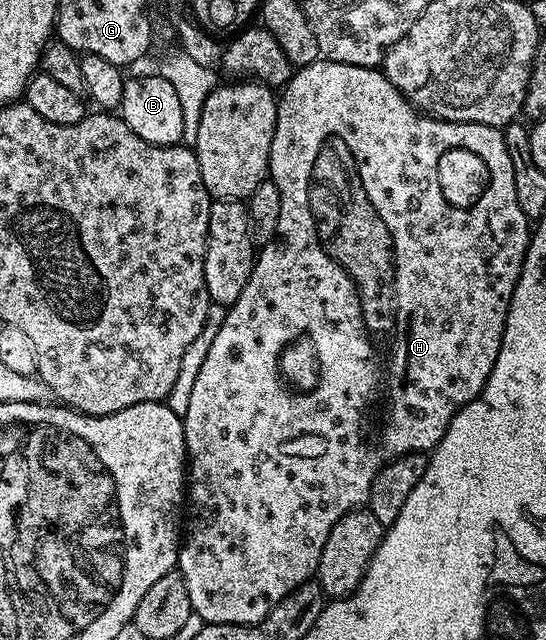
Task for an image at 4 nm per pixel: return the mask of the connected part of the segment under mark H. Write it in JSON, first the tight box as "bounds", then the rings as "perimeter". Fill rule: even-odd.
{"bounds":[178,58,530,624],"perimeter":[[[321,58],[315,60],[313,64],[307,64],[305,68],[296,68],[278,96],[274,138],[270,142],[268,176],[278,186],[278,194],[282,198],[282,210],[278,214],[276,235],[259,249],[252,265],[252,273],[246,282],[246,290],[242,290],[242,294],[238,294],[238,298],[225,311],[222,326],[218,334],[214,334],[214,342],[210,342],[210,351],[206,353],[206,358],[202,358],[198,378],[194,378],[194,390],[190,390],[190,406],[186,406],[186,414],[182,418],[184,441],[188,447],[186,500],[190,508],[192,504],[192,517],[189,520],[187,517],[186,527],[182,532],[178,570],[184,575],[186,590],[190,590],[190,606],[193,613],[197,617],[201,616],[204,624],[261,624],[270,614],[270,610],[274,610],[274,606],[282,602],[282,598],[286,598],[286,594],[290,594],[299,584],[313,579],[318,562],[322,558],[322,546],[326,546],[326,538],[334,522],[338,522],[338,518],[342,518],[347,512],[353,512],[355,508],[363,508],[367,505],[368,495],[377,474],[400,456],[411,452],[428,454],[438,446],[438,442],[442,442],[454,414],[458,414],[462,406],[466,406],[483,392],[494,370],[494,362],[498,358],[498,350],[506,326],[510,298],[514,294],[514,286],[524,268],[524,255],[530,239],[530,222],[526,214],[522,214],[522,206],[518,206],[518,194],[514,190],[514,162],[506,150],[503,131],[485,124],[463,124],[457,120],[438,120],[435,116],[425,116],[423,112],[412,107],[412,103],[387,80],[379,67],[350,66],[346,62],[334,62]],[[304,337],[314,342],[316,361],[320,364],[320,382],[310,392],[294,392],[280,376],[280,355],[289,344]]]}

